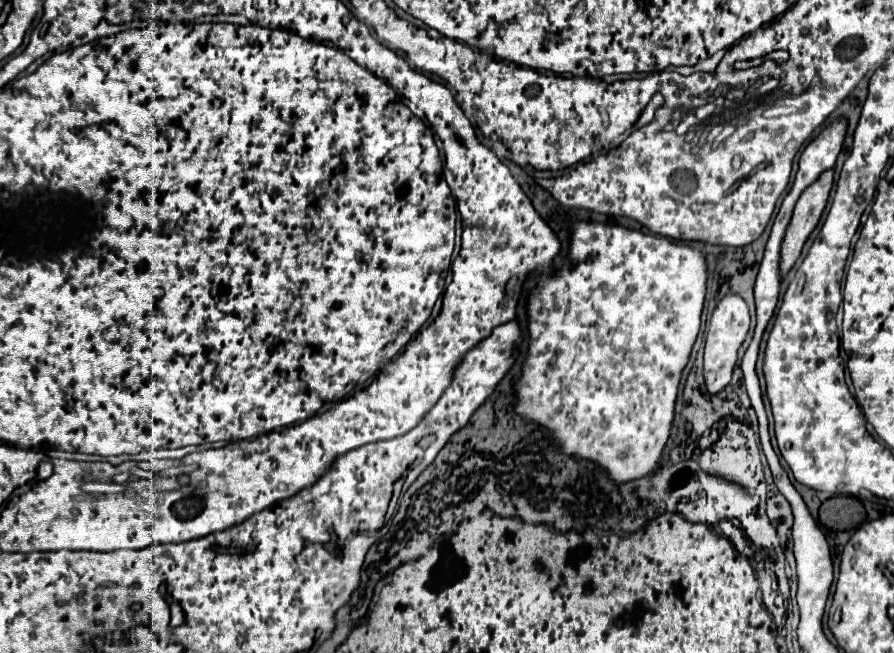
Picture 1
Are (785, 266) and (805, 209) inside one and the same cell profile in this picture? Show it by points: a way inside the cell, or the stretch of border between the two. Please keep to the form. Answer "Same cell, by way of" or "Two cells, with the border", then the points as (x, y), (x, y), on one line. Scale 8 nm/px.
Same cell, by way of (793, 238)

